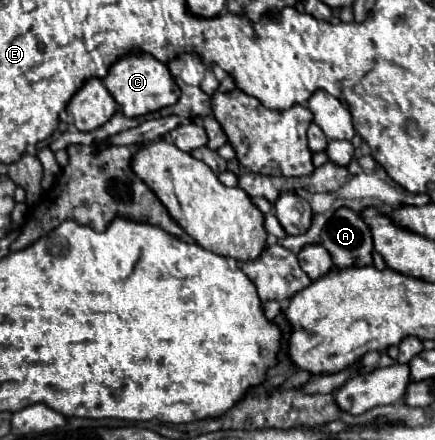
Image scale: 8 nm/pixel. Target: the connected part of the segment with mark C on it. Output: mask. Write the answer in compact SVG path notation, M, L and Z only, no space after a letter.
M131 52L121 56L111 68L109 74L103 78L107 90L111 92L111 96L115 98L115 102L121 106L123 114L129 118L135 116L143 116L155 110L161 110L165 106L171 106L179 100L179 86L175 84L167 64L159 62L157 58L153 58L151 54L145 52Z

